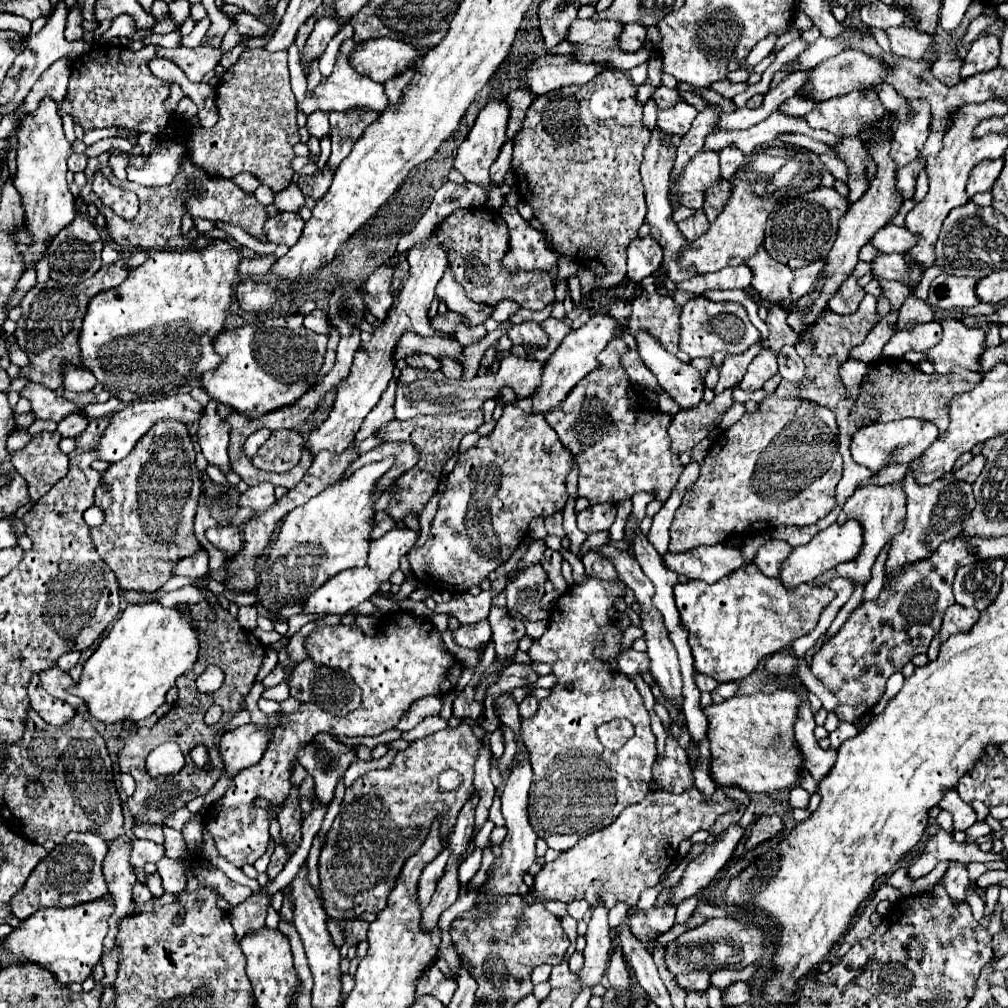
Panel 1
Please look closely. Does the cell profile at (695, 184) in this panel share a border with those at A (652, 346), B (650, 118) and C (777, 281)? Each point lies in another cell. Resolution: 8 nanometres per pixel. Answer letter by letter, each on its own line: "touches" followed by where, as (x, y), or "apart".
A: apart
B: apart
C: apart

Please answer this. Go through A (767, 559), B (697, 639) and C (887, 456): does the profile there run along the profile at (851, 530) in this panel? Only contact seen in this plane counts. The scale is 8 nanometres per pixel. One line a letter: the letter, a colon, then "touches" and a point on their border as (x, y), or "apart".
A: touches (783, 562)
B: touches (795, 586)
C: apart

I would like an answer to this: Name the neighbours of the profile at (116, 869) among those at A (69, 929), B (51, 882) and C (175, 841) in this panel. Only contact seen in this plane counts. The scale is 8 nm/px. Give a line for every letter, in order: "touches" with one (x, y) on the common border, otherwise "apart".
A: touches (107, 920)
B: touches (102, 867)
C: apart

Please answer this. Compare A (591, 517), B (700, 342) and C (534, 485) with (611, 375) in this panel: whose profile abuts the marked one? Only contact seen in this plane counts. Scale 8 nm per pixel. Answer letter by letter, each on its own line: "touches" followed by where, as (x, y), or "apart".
A: touches (603, 502)
B: apart
C: touches (559, 439)

